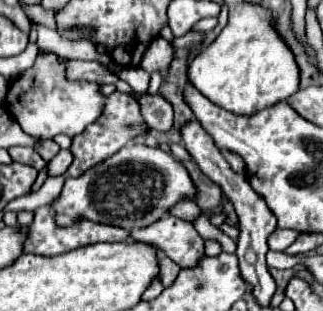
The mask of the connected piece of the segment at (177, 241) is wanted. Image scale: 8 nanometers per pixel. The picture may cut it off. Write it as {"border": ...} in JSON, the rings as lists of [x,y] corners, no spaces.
{"border":[[[160,218],[146,228],[135,229],[130,237],[160,248],[176,264],[194,266],[204,256],[204,240],[188,220]]]}

